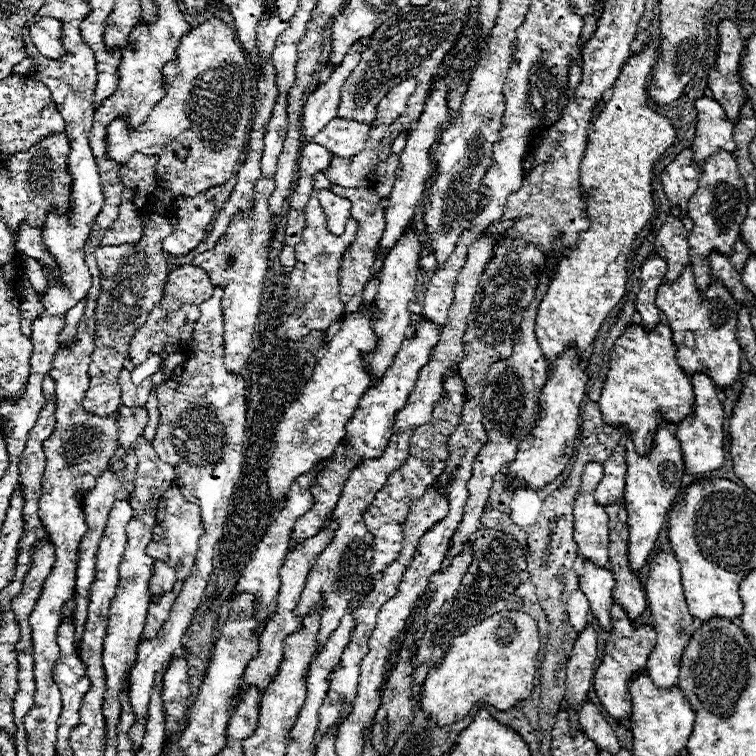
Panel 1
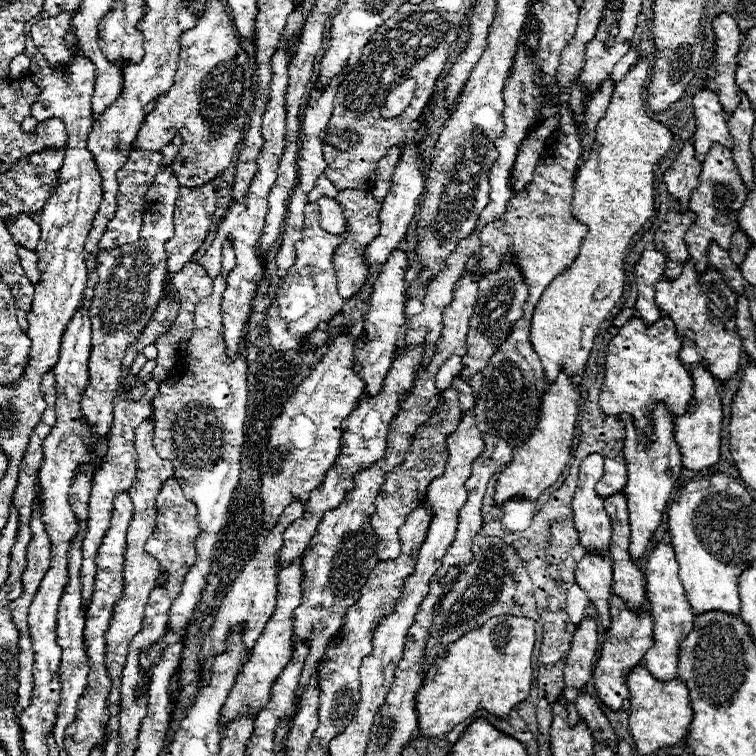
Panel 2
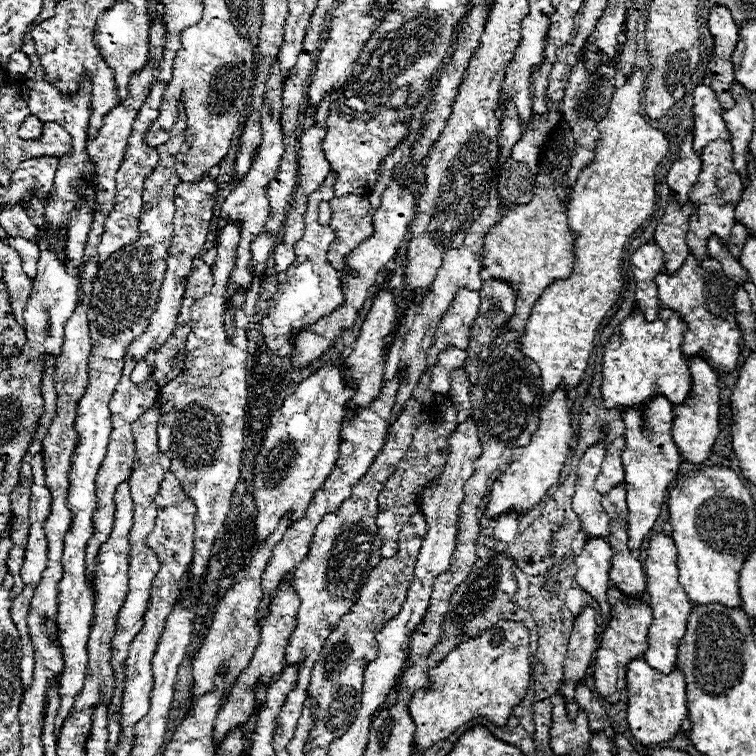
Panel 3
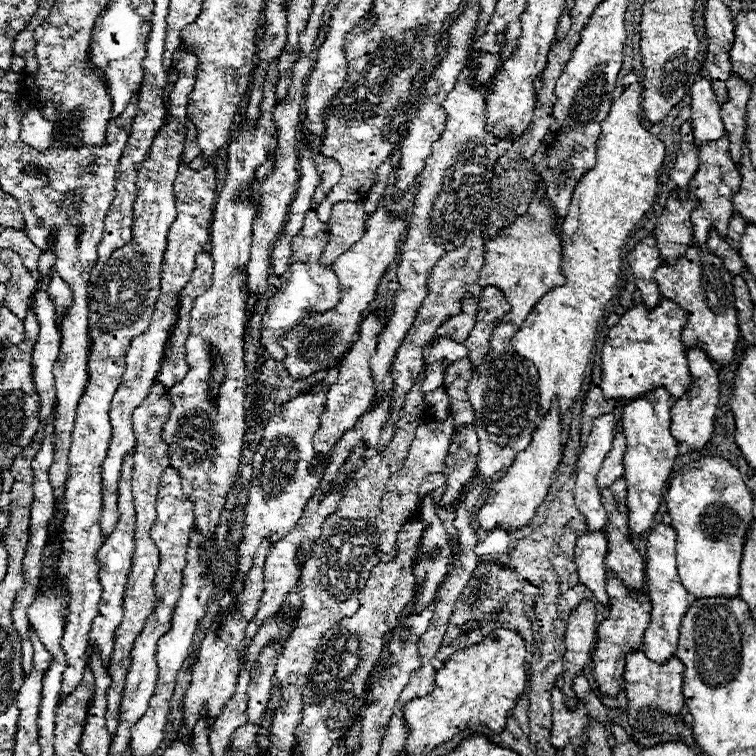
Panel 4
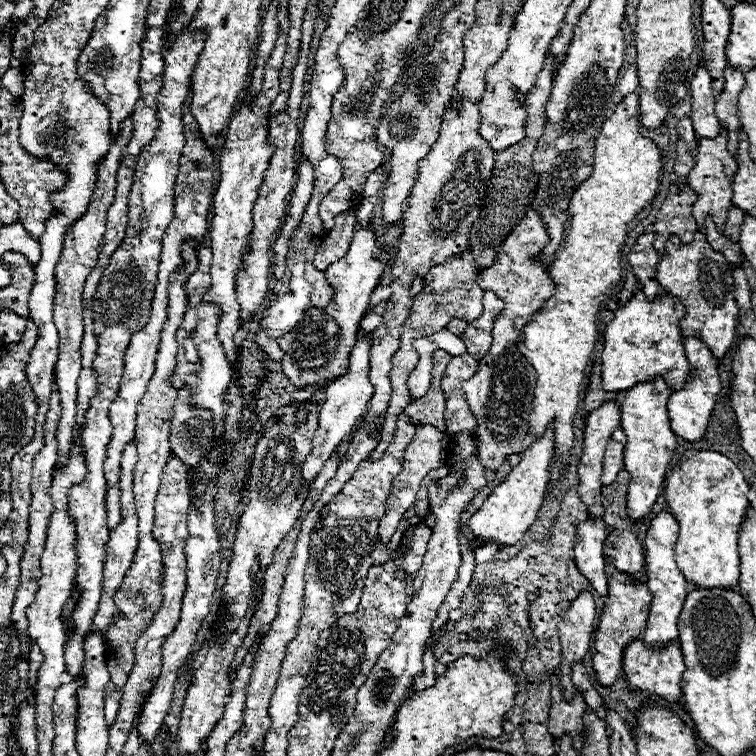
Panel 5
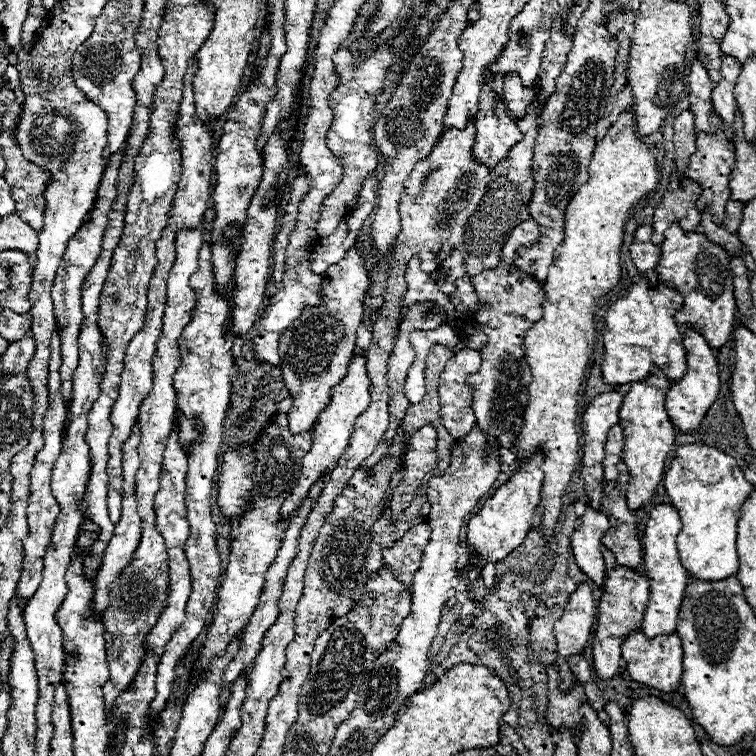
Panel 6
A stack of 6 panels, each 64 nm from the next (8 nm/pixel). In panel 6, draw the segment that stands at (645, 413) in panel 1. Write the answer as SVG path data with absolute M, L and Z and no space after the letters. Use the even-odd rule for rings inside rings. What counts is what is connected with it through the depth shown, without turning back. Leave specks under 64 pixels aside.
M638 278L628 294L606 310L602 358L602 378L606 384L632 384L644 380L646 374L650 374L654 368L666 372L666 378L670 382L684 376L686 352L682 344L682 332L674 322L674 314L682 310L682 304L684 300L674 288L666 288L664 284L660 284L658 288L650 288L646 278Z

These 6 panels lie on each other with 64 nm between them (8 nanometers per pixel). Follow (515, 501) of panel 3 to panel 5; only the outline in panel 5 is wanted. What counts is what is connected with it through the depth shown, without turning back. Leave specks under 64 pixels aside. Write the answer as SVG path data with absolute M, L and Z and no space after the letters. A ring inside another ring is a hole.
M548 424L542 438L536 438L520 454L520 462L512 466L506 480L492 490L492 494L486 498L480 510L470 518L468 526L476 536L476 540L482 542L496 540L500 546L504 546L504 544L516 544L524 536L524 532L534 524L536 514L544 500L544 492L550 484L548 468L552 458L554 458L554 424Z

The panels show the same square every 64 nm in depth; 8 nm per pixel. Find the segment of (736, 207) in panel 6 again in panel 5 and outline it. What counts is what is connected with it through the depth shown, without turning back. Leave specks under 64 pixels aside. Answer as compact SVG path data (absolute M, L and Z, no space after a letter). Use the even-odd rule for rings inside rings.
M736 206L730 208L728 212L728 220L726 220L726 228L724 228L724 234L730 236L730 240L734 240L738 244L738 238L740 238L740 228L742 228L742 222L744 222L744 212Z

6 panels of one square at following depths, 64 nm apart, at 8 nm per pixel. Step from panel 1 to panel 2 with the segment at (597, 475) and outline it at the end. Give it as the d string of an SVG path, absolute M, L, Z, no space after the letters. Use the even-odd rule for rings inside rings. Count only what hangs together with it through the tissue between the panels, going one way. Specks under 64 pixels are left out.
M588 456L580 464L580 480L572 500L574 526L578 532L580 546L586 552L604 556L610 544L610 518L602 506L602 498L596 494L594 486L602 478L604 458Z

